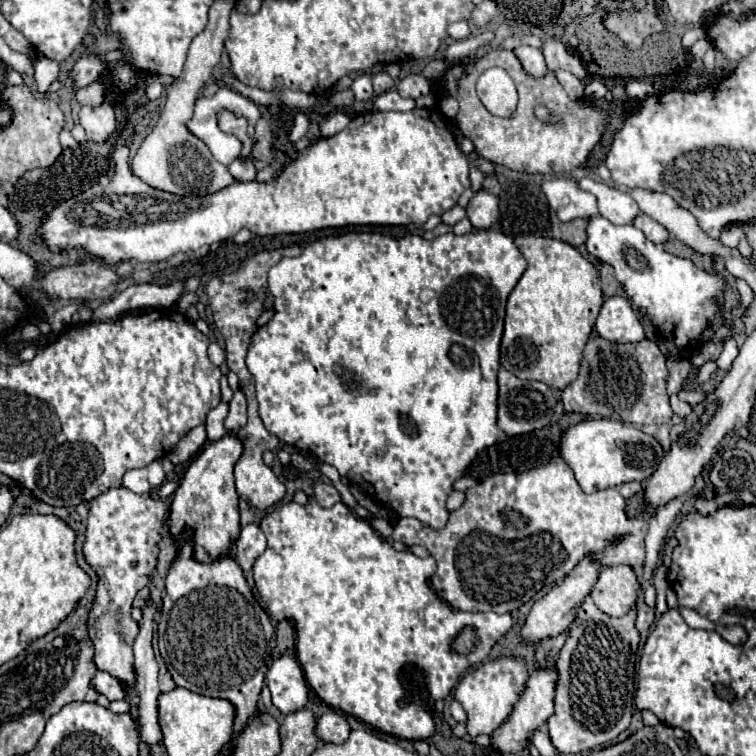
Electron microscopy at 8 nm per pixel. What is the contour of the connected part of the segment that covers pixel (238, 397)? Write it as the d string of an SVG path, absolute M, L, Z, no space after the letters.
M240 390L234 392L234 398L228 406L230 406L230 410L224 420L224 426L228 432L236 432L246 424L246 398L244 398L244 394Z

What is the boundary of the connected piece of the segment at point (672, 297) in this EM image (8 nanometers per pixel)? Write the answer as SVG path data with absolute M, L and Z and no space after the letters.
M594 216L586 232L588 252L614 266L616 280L624 286L632 306L646 312L646 318L664 340L674 342L676 348L688 348L690 342L700 342L704 328L720 312L718 296L726 290L726 280L722 276L700 270L692 260L678 258L662 248L658 250L632 224L614 226L610 220Z

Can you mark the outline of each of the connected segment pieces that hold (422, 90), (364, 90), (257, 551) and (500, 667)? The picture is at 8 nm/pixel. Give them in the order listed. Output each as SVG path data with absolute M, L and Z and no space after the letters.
M408 74L404 80L400 80L400 84L398 84L396 90L400 92L402 98L414 98L416 100L420 96L430 94L432 86L430 86L430 82L424 76L420 76L420 74Z
M358 76L358 78L354 80L354 84L350 86L350 90L352 90L356 102L374 98L374 90L372 90L372 80L370 80L370 76Z
M246 524L240 530L240 536L236 540L236 562L244 572L248 572L256 558L266 550L266 536L260 530L258 524Z
M496 658L494 662L484 662L482 666L474 668L470 674L466 674L458 682L454 690L454 698L464 706L468 714L466 726L468 726L468 734L472 736L472 740L478 734L496 732L496 728L500 728L500 724L508 720L514 704L520 700L524 692L526 680L528 680L528 672L526 672L526 664L522 658Z

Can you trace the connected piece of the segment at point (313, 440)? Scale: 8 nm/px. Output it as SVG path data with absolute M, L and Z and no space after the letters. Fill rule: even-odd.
M472 230L464 236L450 232L434 240L426 240L422 236L392 238L378 232L348 232L317 240L307 245L296 258L282 258L270 268L268 274L268 292L274 298L274 316L268 320L268 324L260 326L252 334L252 344L246 356L248 370L256 380L256 396L264 426L282 442L310 450L322 462L336 466L342 476L348 476L350 482L358 484L368 496L390 506L398 516L416 518L430 528L444 528L448 520L446 498L448 492L454 490L452 484L468 472L470 464L482 450L508 438L496 424L496 374L500 368L500 340L504 330L506 300L524 270L526 260L512 238L494 230ZM424 290L428 292L426 300L422 300Z

